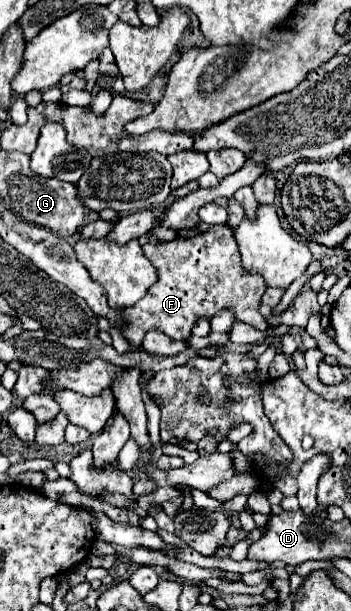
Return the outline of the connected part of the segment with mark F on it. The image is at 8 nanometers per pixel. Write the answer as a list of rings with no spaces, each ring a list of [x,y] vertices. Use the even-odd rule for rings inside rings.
[[[226,224],[212,226],[208,232],[202,232],[194,238],[176,238],[166,244],[148,242],[142,248],[146,258],[158,270],[158,282],[138,304],[122,312],[122,324],[112,324],[112,328],[118,330],[134,350],[142,348],[142,340],[148,330],[158,330],[172,340],[186,342],[190,338],[192,326],[198,320],[202,318],[212,320],[220,310],[234,310],[238,322],[250,324],[256,330],[266,332],[268,322],[260,314],[262,294],[266,292],[266,284],[262,276],[250,276],[242,272],[234,232]],[[202,308],[204,308],[204,316],[200,314]]]

